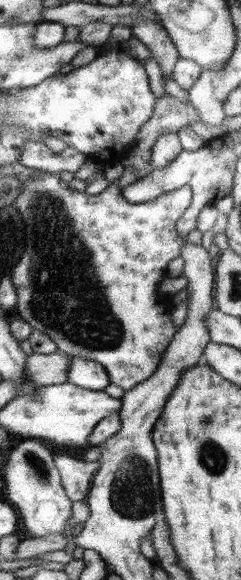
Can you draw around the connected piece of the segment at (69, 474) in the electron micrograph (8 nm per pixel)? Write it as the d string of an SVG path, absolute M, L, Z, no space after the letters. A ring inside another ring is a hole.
M54 451L53 462L61 475L61 484L70 501L85 501L100 460L86 462L70 456L66 451Z

